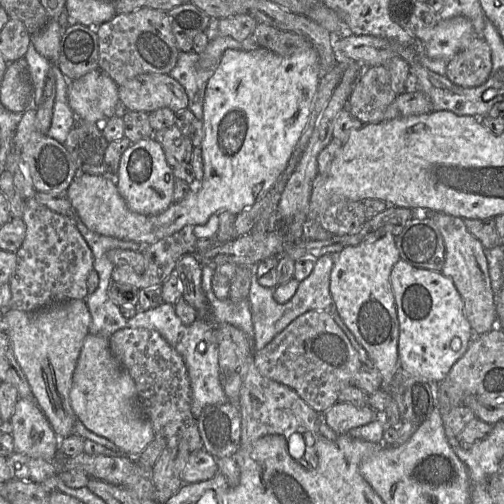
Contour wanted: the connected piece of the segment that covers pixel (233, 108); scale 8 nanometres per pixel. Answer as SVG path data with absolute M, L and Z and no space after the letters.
M314 46L290 56L281 56L264 47L250 51L226 50L219 66L209 78L205 91L202 119L204 138L201 144L204 162L202 180L191 186L190 193L181 202L172 203L158 215L147 216L128 208L112 177L79 173L67 190L76 219L97 234L147 246L186 226L204 225L211 215L218 212L228 211L237 215L253 206L285 171L308 124L321 76L320 58Z

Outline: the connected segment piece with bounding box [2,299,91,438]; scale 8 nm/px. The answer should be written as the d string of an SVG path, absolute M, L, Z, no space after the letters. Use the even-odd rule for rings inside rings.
M72 299L35 311L6 309L2 325L8 334L15 358L42 410L58 438L74 435L76 415L70 404L73 373L85 337L89 334L91 314L85 300Z

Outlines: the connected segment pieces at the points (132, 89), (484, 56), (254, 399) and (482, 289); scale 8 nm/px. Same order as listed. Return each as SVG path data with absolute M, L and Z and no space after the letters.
M144 73L118 86L122 110L151 113L169 108L174 113L188 107L183 86L169 74Z
M476 37L447 63L445 77L458 86L473 88L484 84L491 70L491 48L482 37Z
M254 355L246 359L247 372L240 391L240 446L250 445L266 435L281 435L289 443L292 435L320 433L320 414L312 409L293 389L264 377L254 364Z
M438 213L431 217L440 230L445 245L445 263L441 273L453 281L460 293L464 302L465 314L474 331L474 336L486 334L497 327L495 298L486 250L482 243L468 231L462 218L445 213Z

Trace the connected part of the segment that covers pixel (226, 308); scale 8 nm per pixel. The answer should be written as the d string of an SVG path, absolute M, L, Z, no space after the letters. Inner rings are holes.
M208 291L208 295L213 305L213 321L216 324L228 323L239 328L253 341L254 329L249 299L233 303L228 298L219 300L213 291Z

